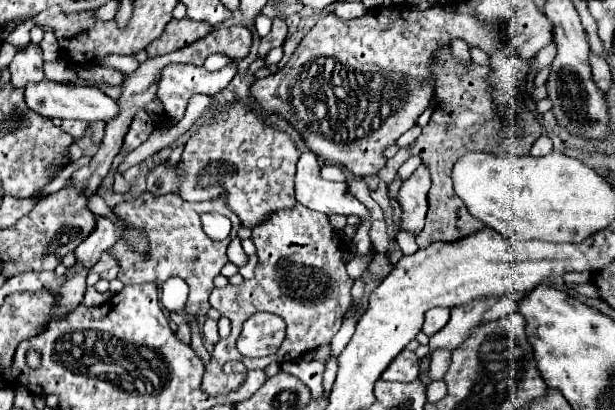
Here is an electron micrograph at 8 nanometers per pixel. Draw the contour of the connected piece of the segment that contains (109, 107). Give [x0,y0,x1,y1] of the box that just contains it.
[24,79,118,121]

